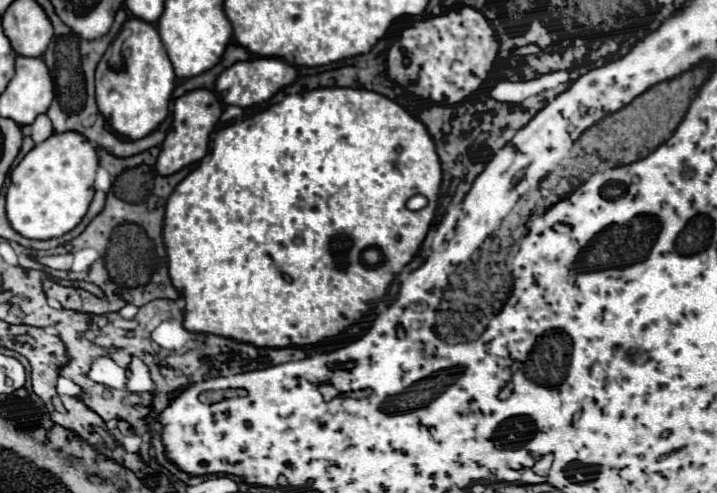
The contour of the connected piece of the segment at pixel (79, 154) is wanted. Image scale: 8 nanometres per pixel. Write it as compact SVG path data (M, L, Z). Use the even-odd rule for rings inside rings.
M74 131L54 133L44 143L36 145L10 173L10 185L6 189L6 215L14 231L26 239L54 239L72 231L88 211L94 197L94 177L98 169L98 155L86 137Z

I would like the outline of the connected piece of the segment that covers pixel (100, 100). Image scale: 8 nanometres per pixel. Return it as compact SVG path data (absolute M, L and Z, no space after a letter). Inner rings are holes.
M128 19L122 27L122 33L118 35L116 43L110 45L106 55L100 59L95 72L95 95L98 109L106 123L112 127L112 131L124 139L136 141L152 133L168 115L168 101L174 91L174 67L170 65L170 59L166 57L166 49L158 37L158 31L154 25L142 21L142 19Z

